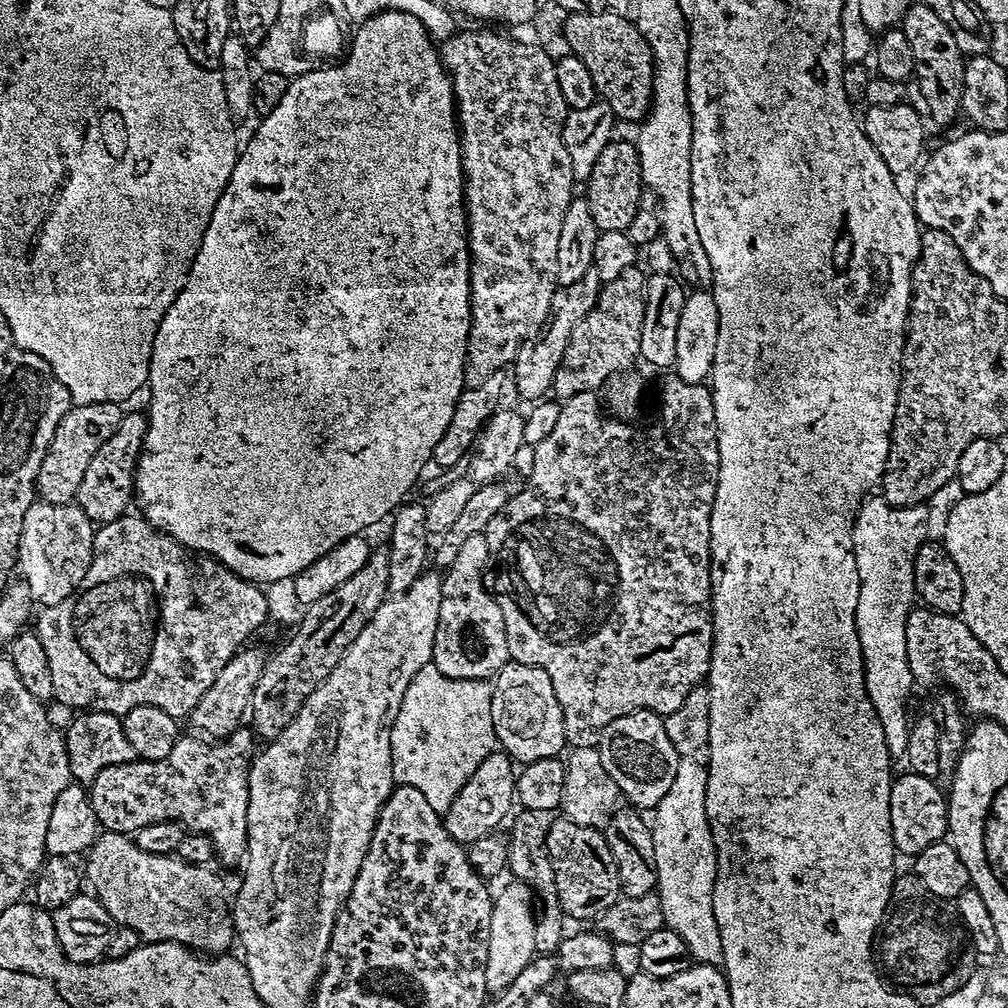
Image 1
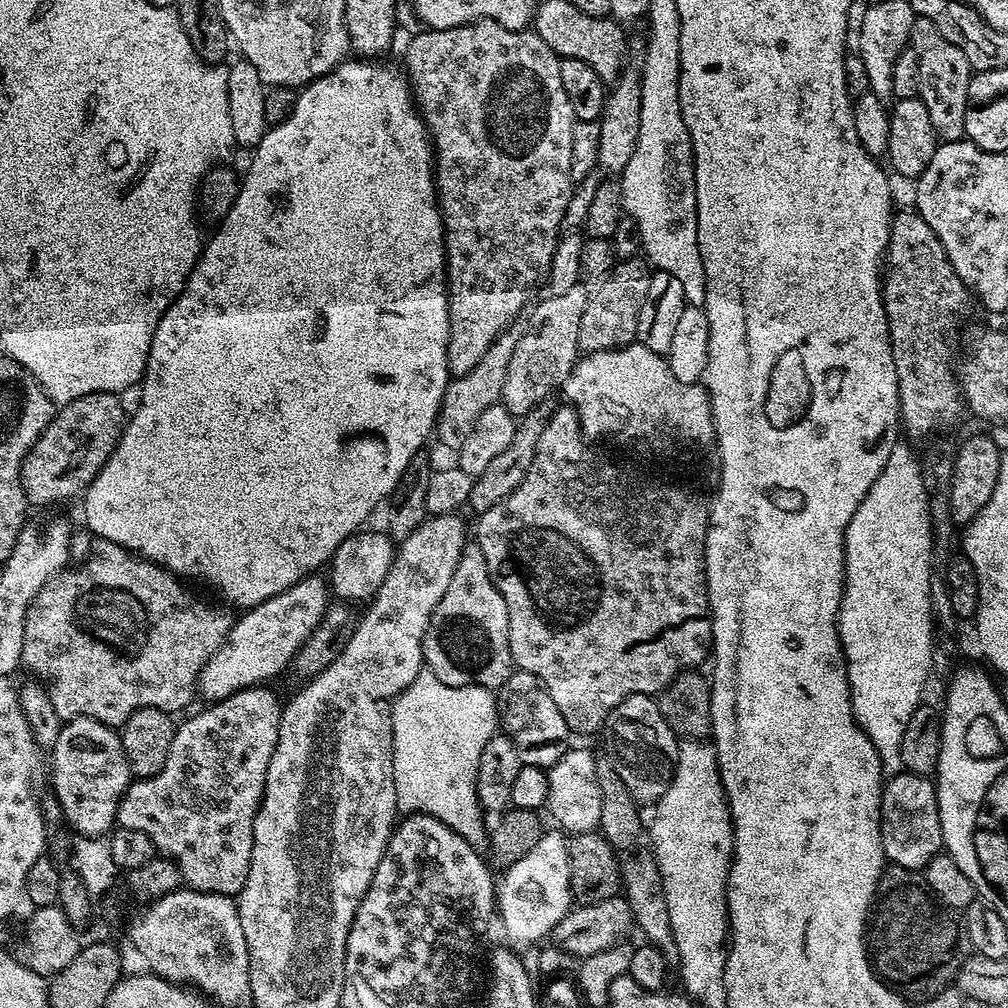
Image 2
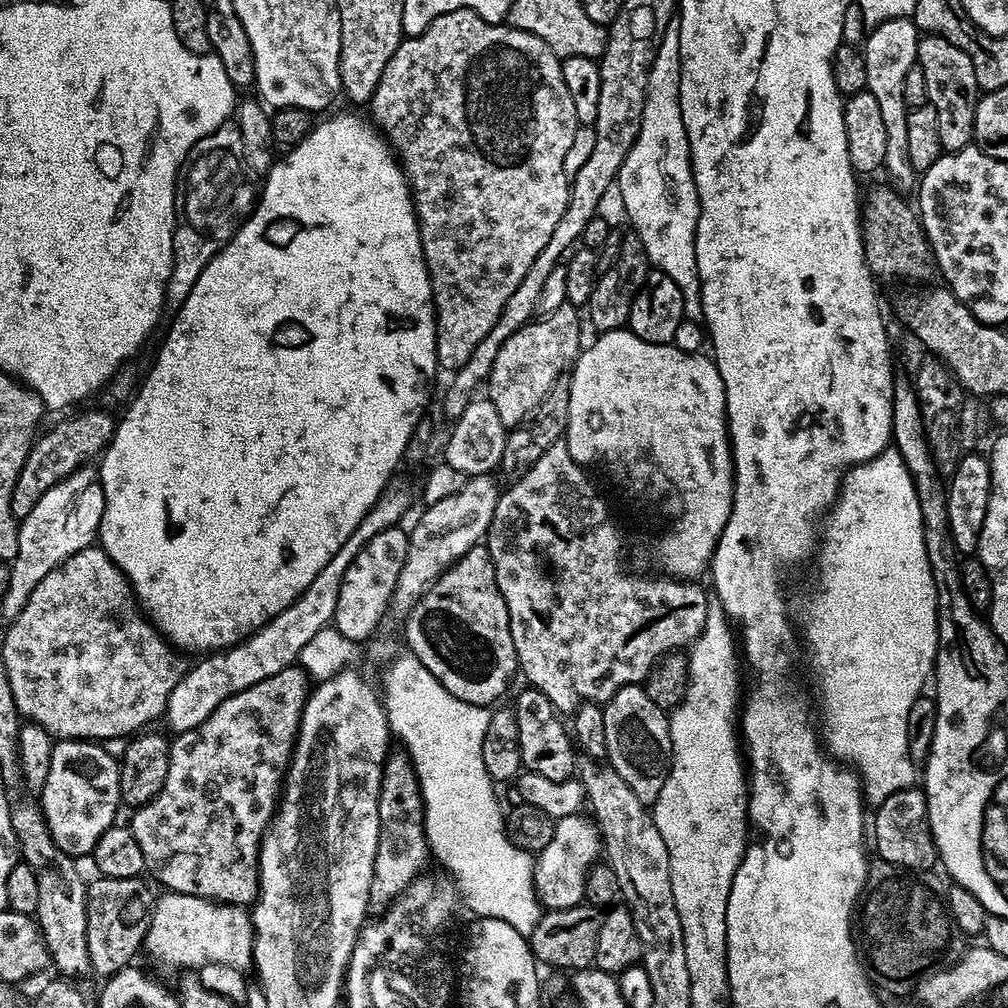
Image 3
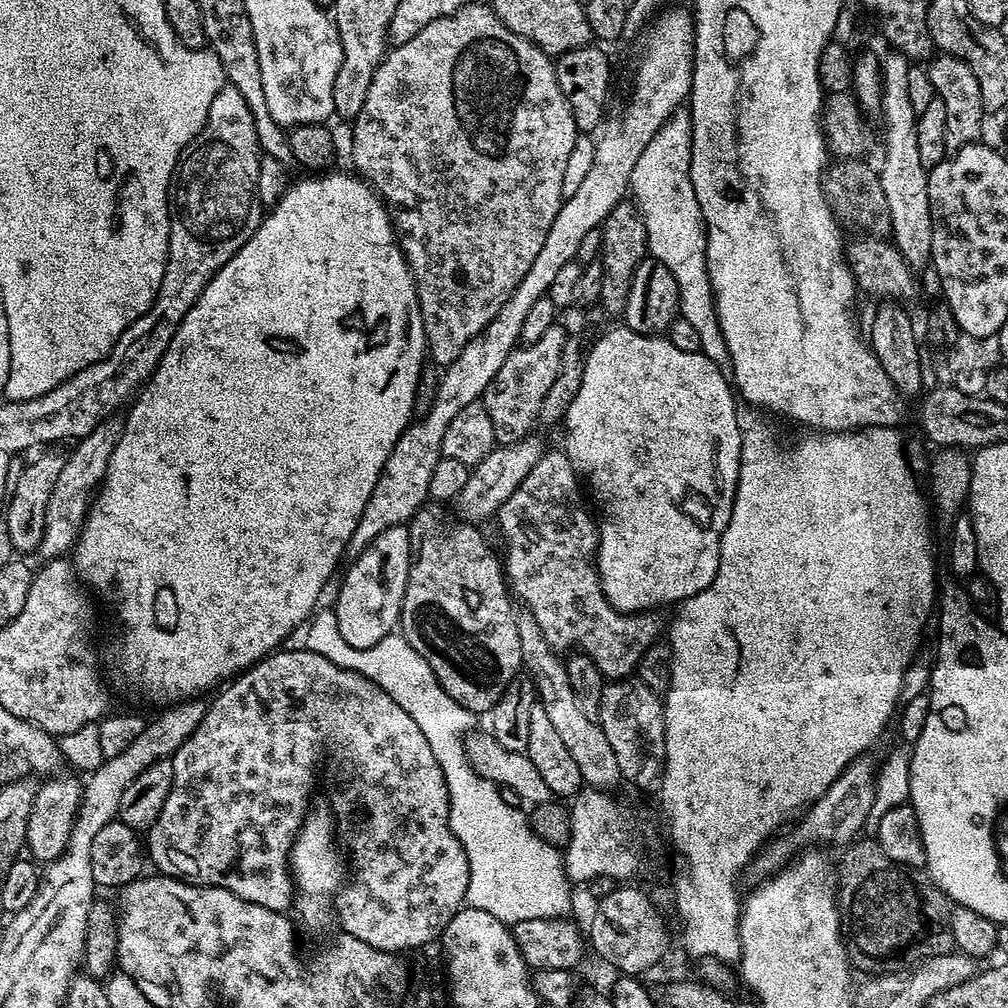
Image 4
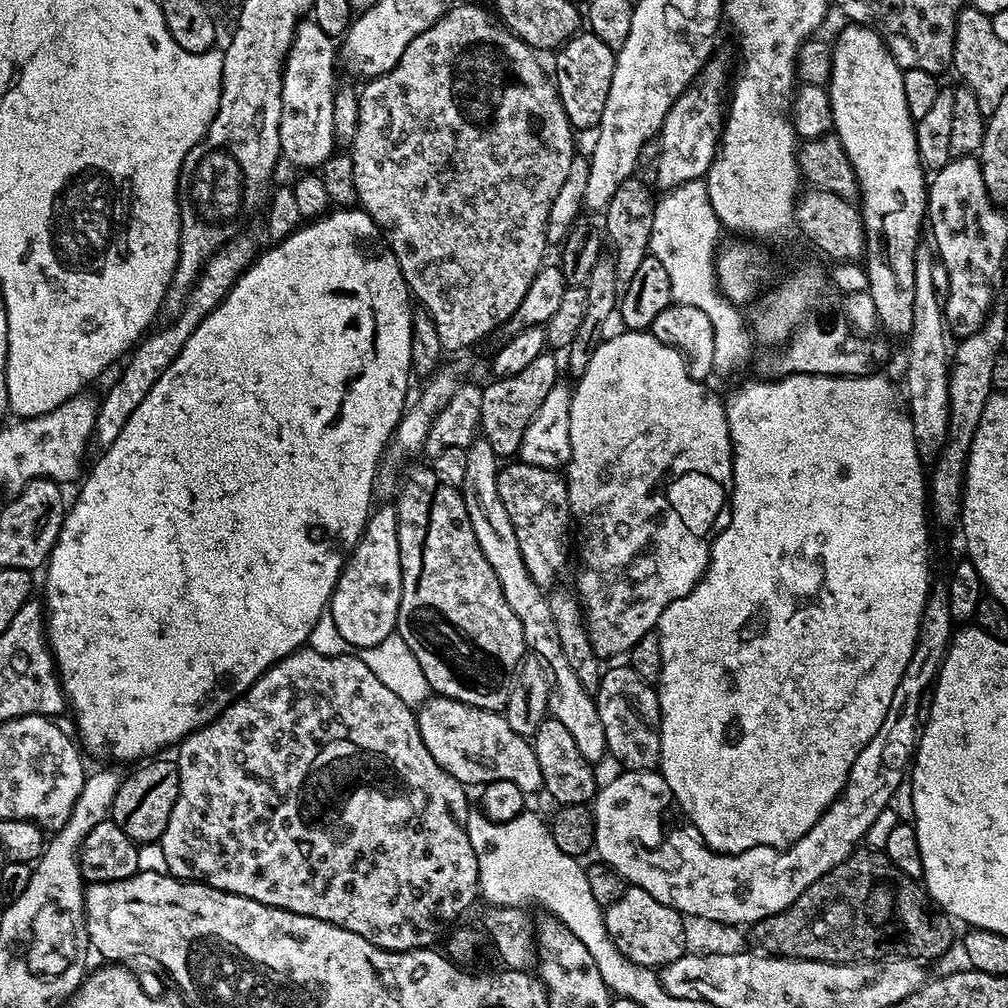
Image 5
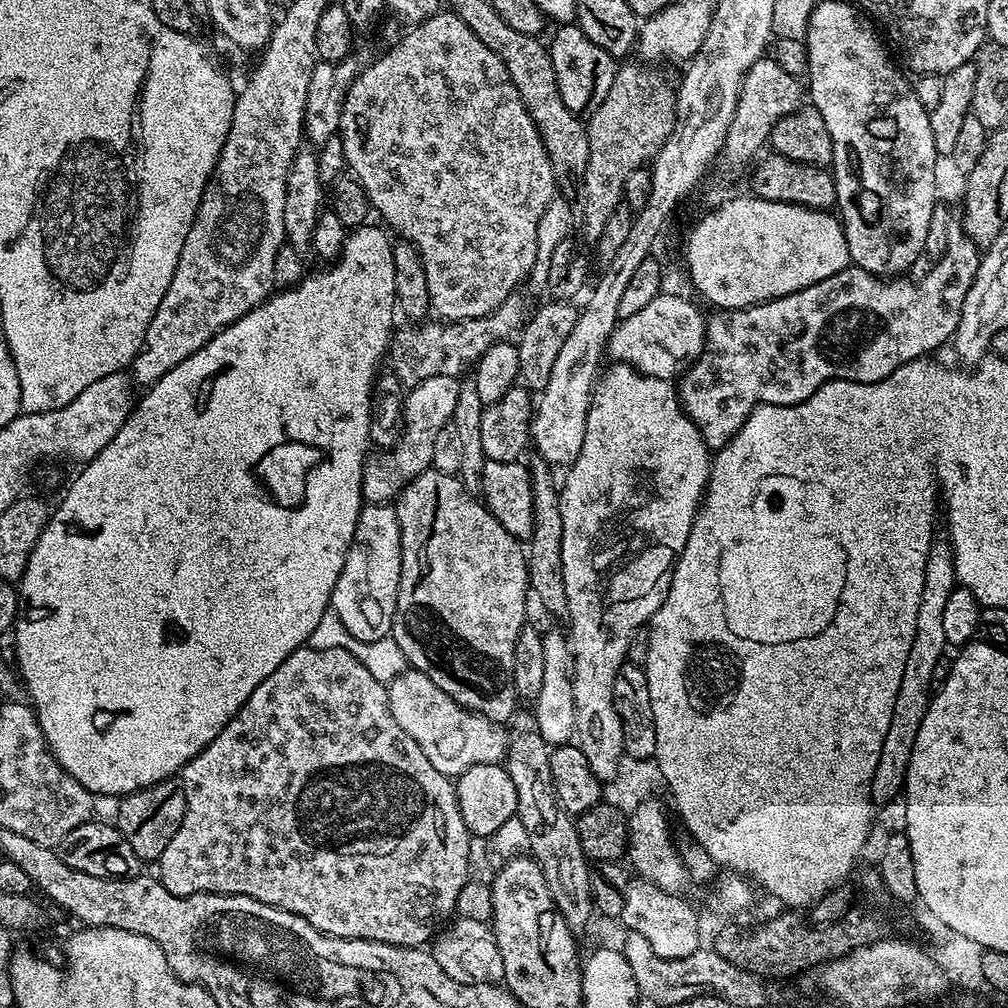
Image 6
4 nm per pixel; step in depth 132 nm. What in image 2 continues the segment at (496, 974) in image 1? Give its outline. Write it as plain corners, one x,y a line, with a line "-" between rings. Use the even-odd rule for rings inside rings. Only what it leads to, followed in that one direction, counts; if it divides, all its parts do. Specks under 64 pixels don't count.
545,831
541,835
538,846
526,854
526,858
518,858
518,862
507,865
504,878
499,879
498,893
495,903
498,905
498,920
504,923
504,936
513,949
523,950
533,947
537,942
551,933
552,927
561,920
573,907
572,883
570,882
570,862
568,861
568,840
559,831

